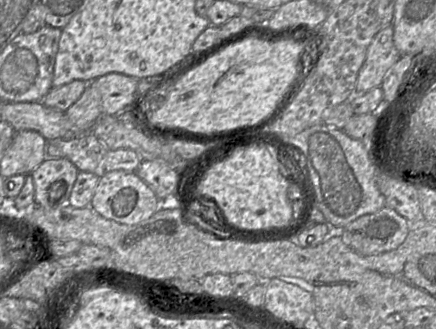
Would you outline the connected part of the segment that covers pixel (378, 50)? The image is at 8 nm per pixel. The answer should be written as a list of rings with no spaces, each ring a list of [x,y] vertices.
[[[389,25],[379,31],[367,49],[366,59],[359,71],[355,93],[366,93],[381,86],[387,72],[400,59],[394,44],[394,28]]]

